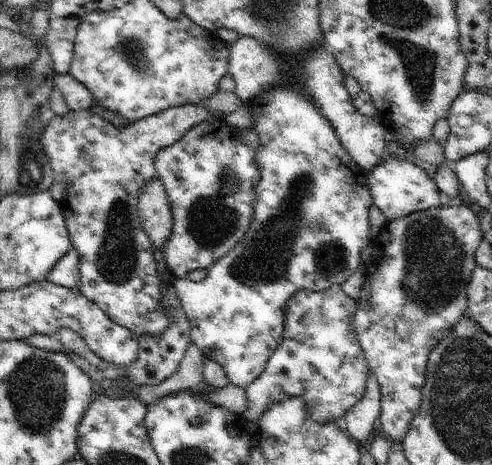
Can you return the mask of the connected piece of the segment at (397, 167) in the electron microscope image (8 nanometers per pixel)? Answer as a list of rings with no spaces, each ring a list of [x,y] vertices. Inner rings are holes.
[[[396,157],[376,166],[368,174],[367,186],[370,186],[373,204],[386,217],[387,222],[394,222],[414,212],[436,208],[442,204],[436,182],[426,174],[424,169]]]

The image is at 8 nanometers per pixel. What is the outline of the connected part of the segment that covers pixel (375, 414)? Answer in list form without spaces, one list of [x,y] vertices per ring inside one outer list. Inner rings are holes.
[[[368,368],[366,394],[344,416],[343,431],[357,443],[366,441],[370,434],[374,435],[377,431],[377,423],[381,414],[381,390],[376,378],[378,376],[372,374],[372,370]]]

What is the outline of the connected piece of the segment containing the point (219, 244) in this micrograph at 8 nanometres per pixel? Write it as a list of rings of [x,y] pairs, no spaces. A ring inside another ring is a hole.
[[[223,118],[204,120],[155,156],[156,176],[164,183],[173,220],[172,234],[162,250],[169,278],[184,280],[194,270],[209,269],[222,256],[226,256],[250,228],[256,200],[254,188],[262,180],[262,176],[254,160],[255,150],[241,142],[241,133],[237,128],[226,124]]]

